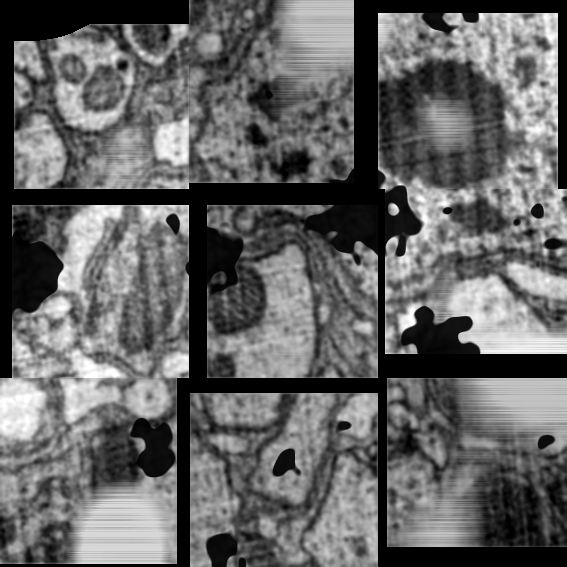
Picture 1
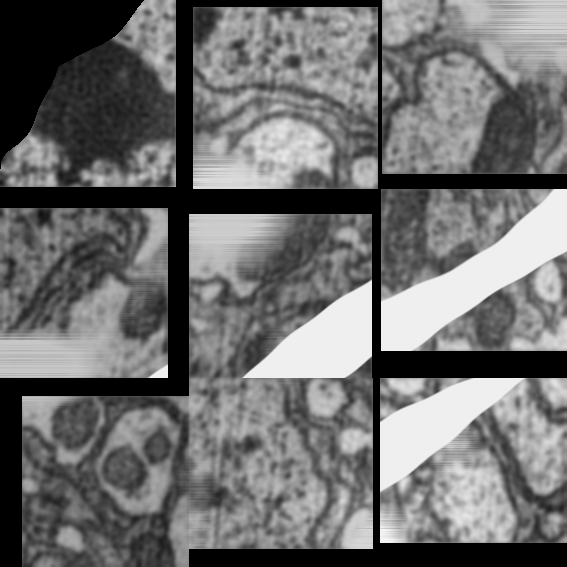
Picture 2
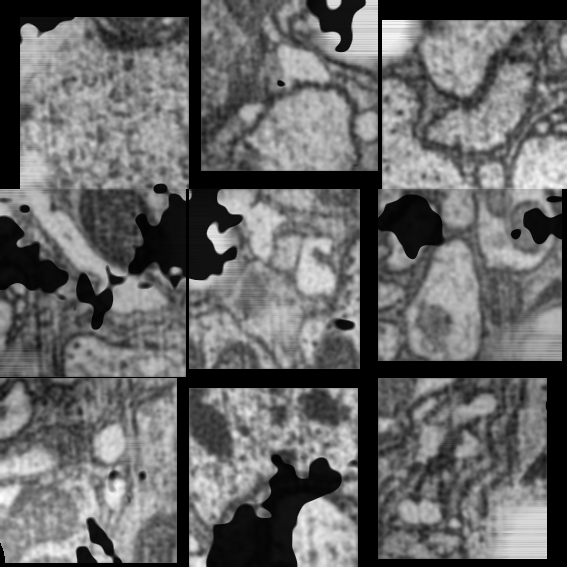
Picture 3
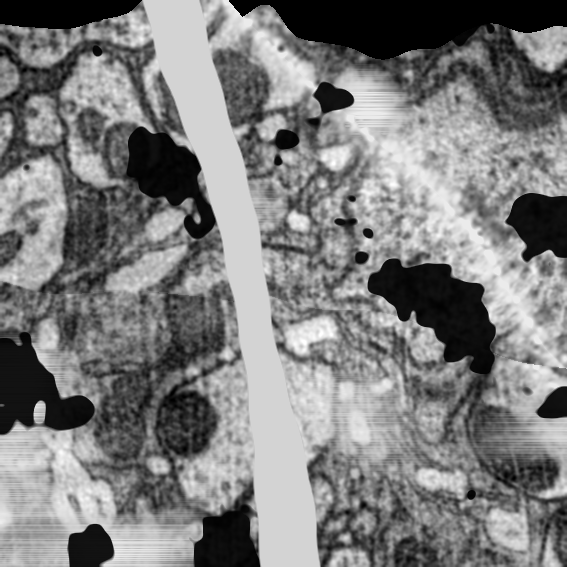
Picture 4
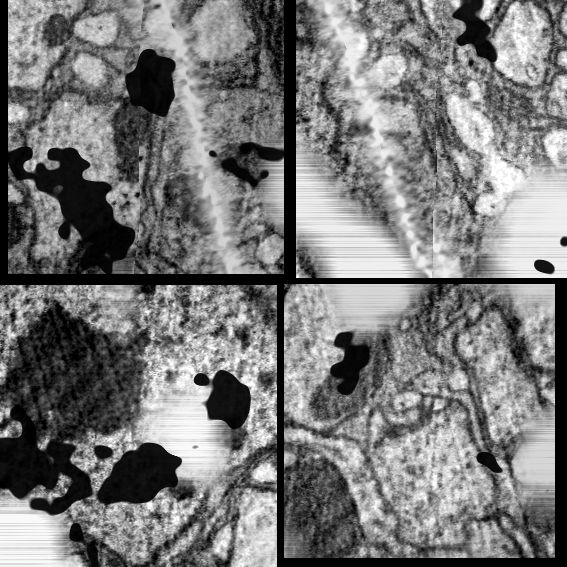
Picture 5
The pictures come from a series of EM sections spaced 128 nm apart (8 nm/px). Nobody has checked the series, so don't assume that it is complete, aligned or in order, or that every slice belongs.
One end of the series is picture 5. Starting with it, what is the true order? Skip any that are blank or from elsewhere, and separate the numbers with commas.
5, 1, 2, 3, 4

